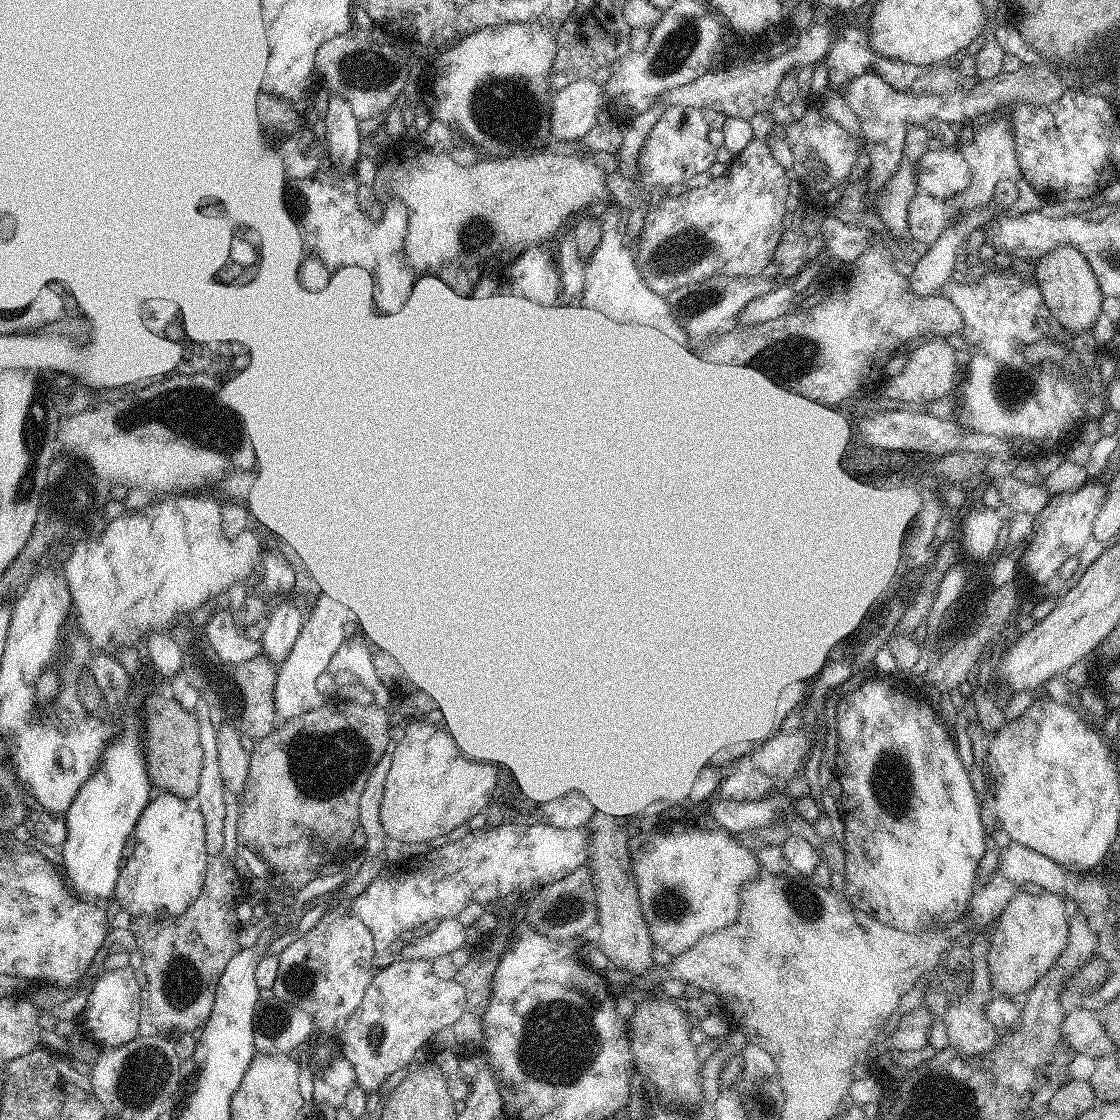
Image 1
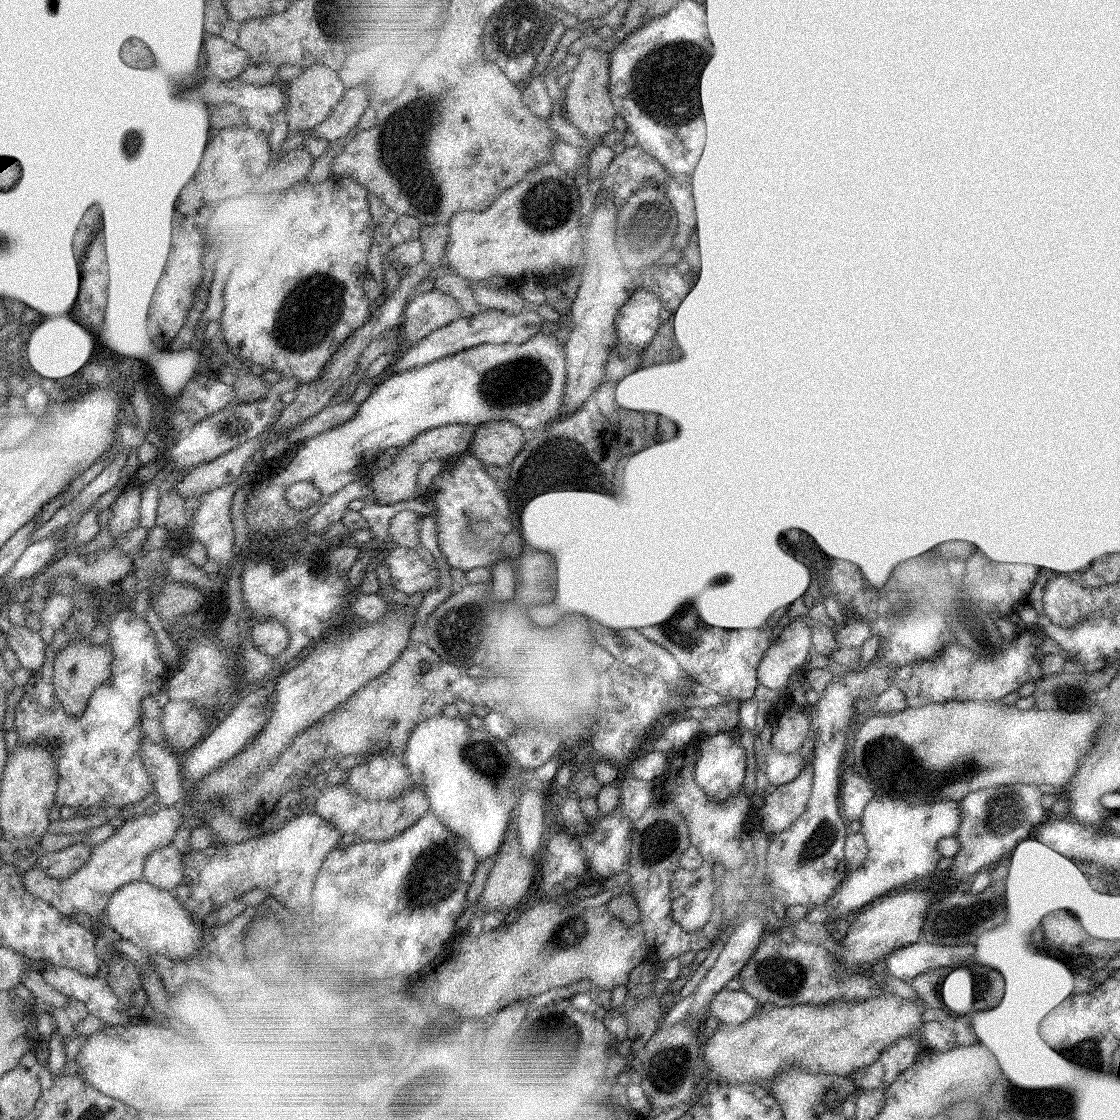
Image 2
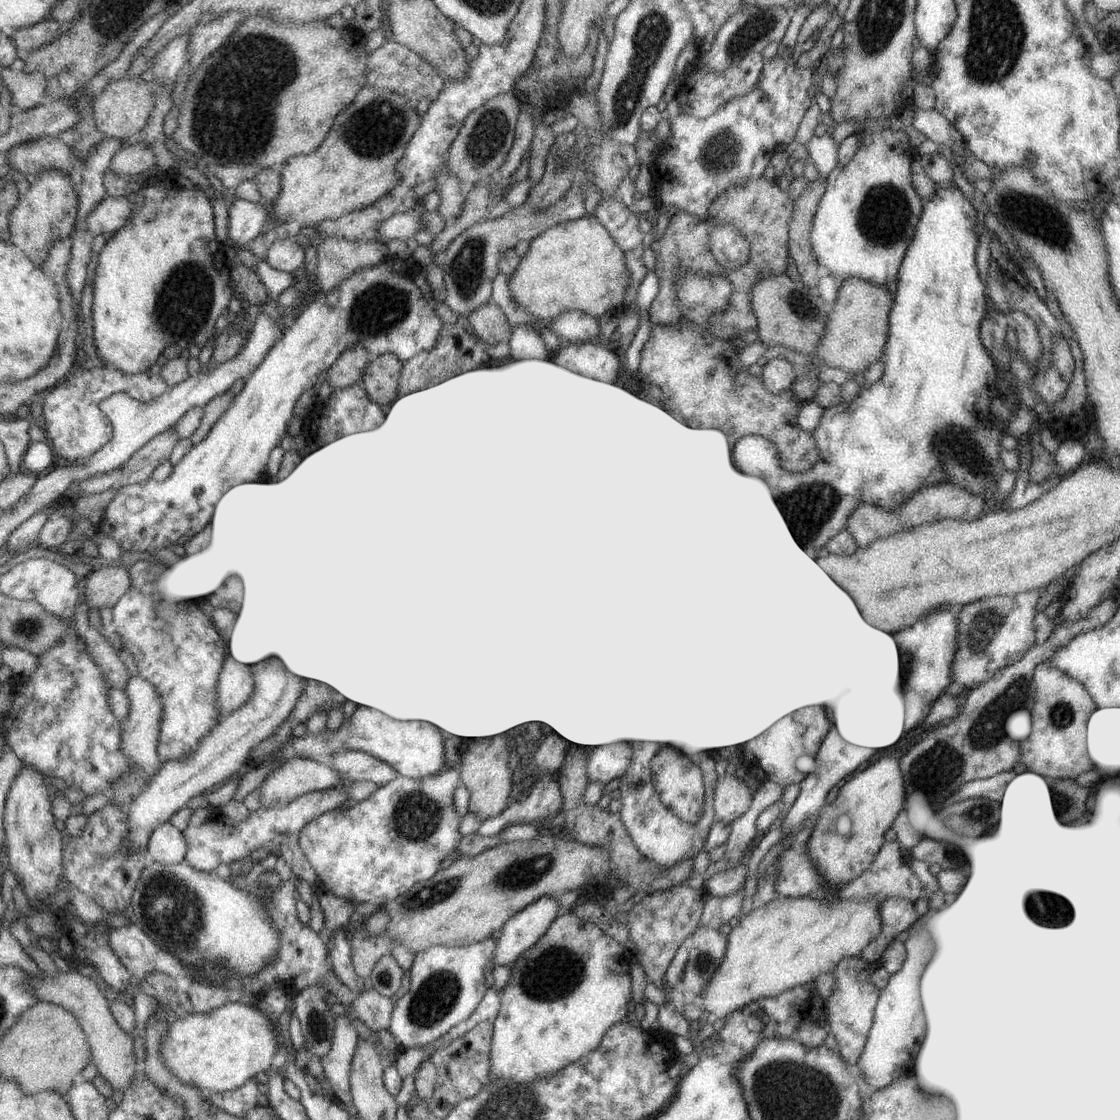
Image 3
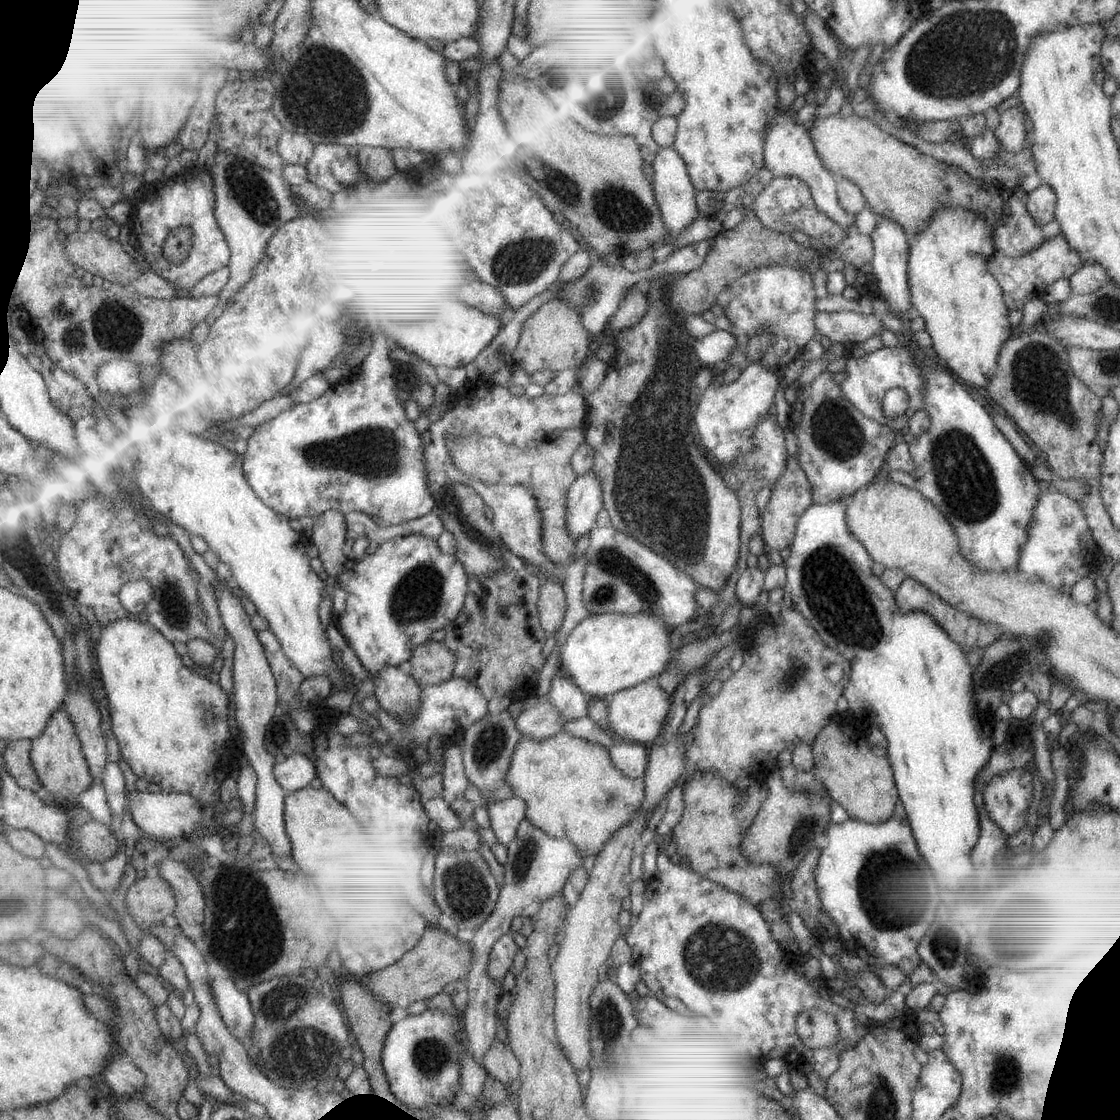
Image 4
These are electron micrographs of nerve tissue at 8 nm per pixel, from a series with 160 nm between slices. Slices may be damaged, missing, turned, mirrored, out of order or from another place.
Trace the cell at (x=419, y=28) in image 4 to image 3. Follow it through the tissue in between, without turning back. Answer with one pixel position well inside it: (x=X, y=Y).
(x=221, y=1051)

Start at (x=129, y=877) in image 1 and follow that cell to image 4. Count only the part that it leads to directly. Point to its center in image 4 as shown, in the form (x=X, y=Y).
(x=877, y=889)

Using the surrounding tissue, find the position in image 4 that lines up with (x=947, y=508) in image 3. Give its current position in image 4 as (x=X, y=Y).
(x=968, y=642)

